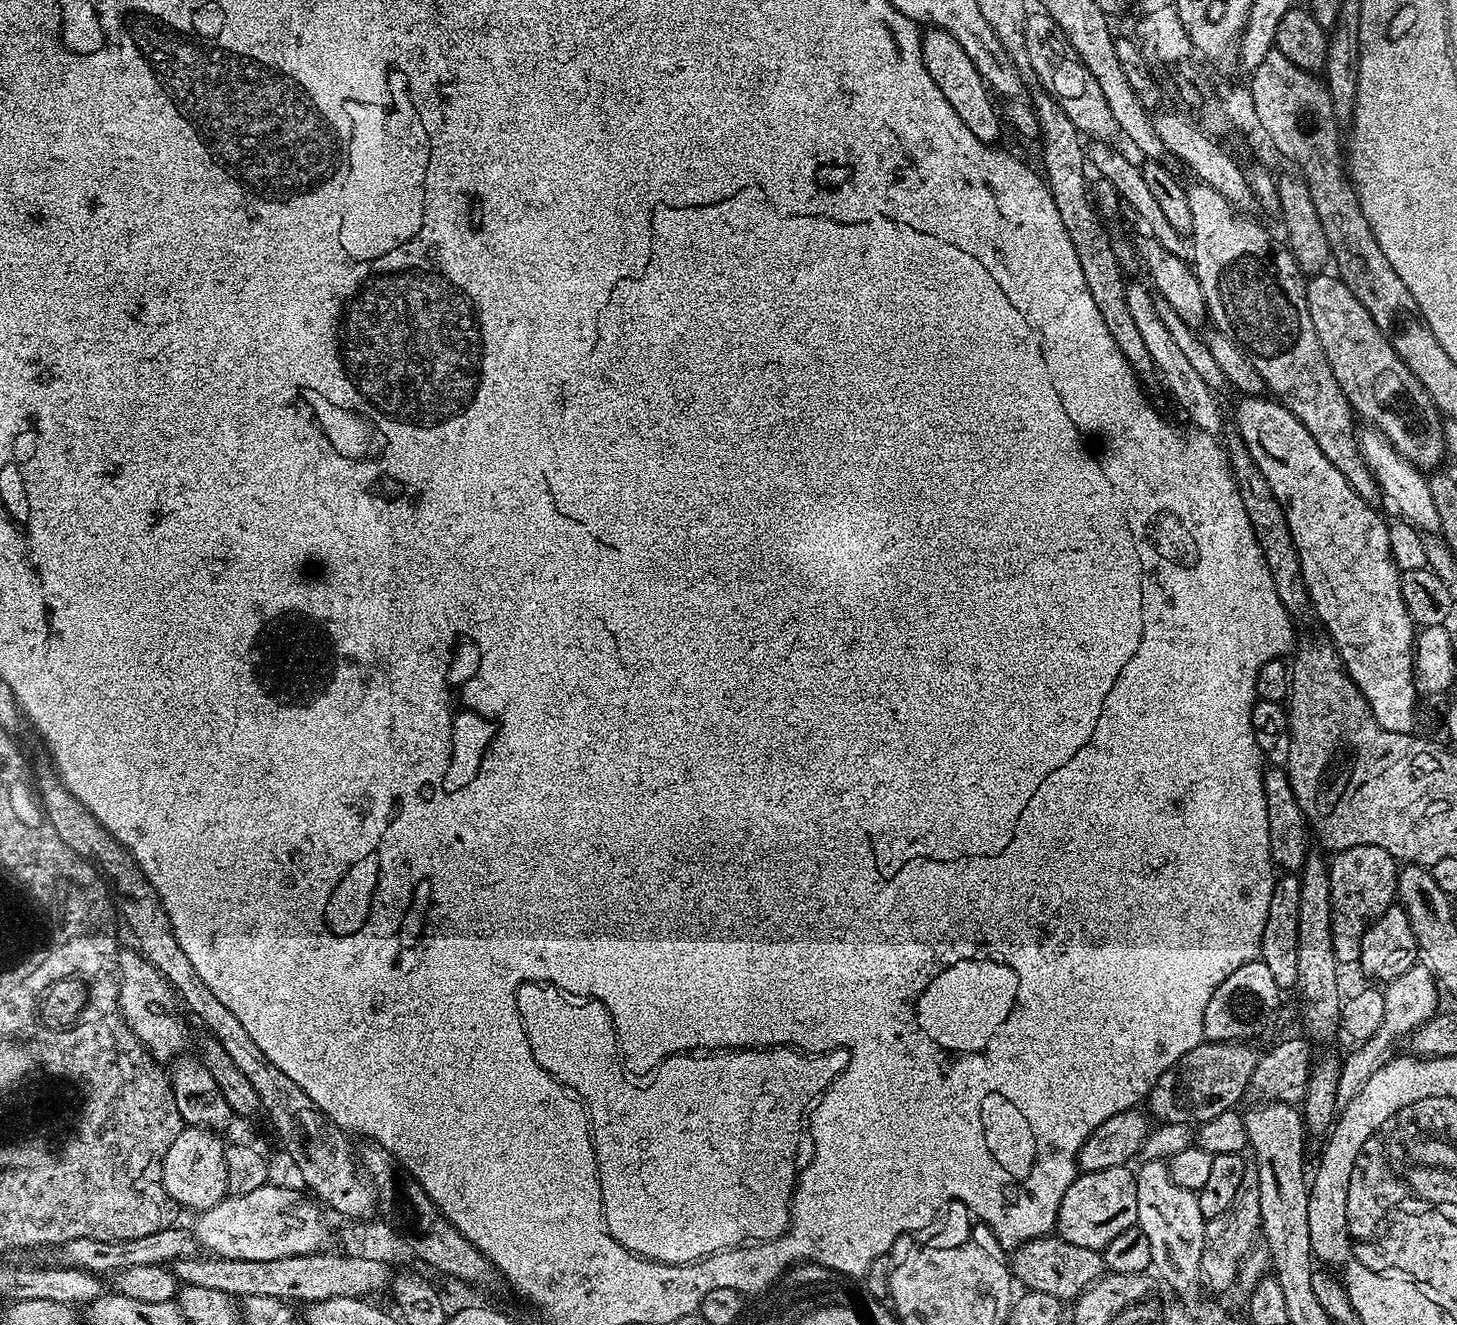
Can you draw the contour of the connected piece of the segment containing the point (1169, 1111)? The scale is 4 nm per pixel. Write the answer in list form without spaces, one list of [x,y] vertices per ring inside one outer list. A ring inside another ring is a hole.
[[[1202,1042],[1190,1050],[1176,1065],[1167,1068],[1146,1097],[1147,1111],[1160,1124],[1190,1124],[1199,1126],[1210,1118],[1218,1118],[1233,1107],[1243,1084],[1249,1083],[1256,1068],[1258,1052],[1239,1043],[1213,1044]]]

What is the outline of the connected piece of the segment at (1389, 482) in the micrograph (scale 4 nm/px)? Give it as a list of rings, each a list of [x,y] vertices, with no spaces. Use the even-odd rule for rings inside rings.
[[[1368,428],[1359,435],[1360,452],[1364,461],[1376,476],[1376,481],[1380,483],[1381,493],[1390,503],[1396,504],[1403,517],[1413,528],[1421,533],[1436,534],[1440,532],[1440,519],[1438,518],[1438,506],[1434,506],[1434,494],[1429,477],[1419,468],[1415,468],[1412,463],[1402,454],[1398,454],[1395,447],[1388,439],[1384,438],[1379,429]]]

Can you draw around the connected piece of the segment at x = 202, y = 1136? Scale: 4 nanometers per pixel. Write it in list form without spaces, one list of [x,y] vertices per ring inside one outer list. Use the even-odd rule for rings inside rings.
[[[181,1127],[178,1138],[170,1142],[160,1164],[160,1182],[169,1201],[184,1208],[203,1210],[214,1207],[229,1195],[227,1188],[225,1141],[220,1141],[215,1131],[207,1128]]]

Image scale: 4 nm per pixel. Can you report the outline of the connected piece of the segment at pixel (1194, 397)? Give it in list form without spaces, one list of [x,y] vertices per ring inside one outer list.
[[[1129,279],[1126,283],[1126,306],[1130,306],[1130,314],[1138,325],[1138,334],[1142,334],[1142,342],[1146,342],[1146,350],[1150,350],[1150,358],[1156,364],[1156,372],[1164,375],[1164,384],[1172,391],[1174,399],[1180,403],[1181,408],[1188,412],[1188,416],[1194,422],[1195,427],[1213,434],[1219,433],[1220,408],[1216,402],[1214,389],[1202,382],[1201,376],[1190,366],[1189,360],[1182,355],[1174,338],[1170,338],[1170,330],[1158,318],[1158,310],[1154,310],[1156,296],[1153,289],[1147,283],[1140,280]]]

